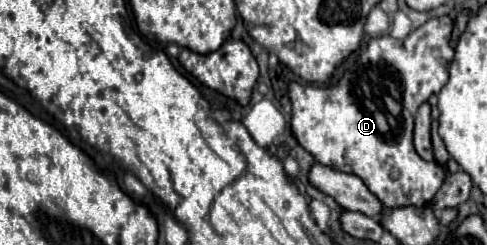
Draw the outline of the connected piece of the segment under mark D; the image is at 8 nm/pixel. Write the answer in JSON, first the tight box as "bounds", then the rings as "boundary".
{"bounds":[289,16,453,208],"boundary":[[[441,16],[441,18],[431,18],[427,20],[423,26],[419,26],[417,30],[413,30],[407,38],[403,40],[395,40],[391,36],[379,36],[379,38],[371,38],[367,42],[367,48],[363,52],[359,52],[357,56],[357,72],[353,68],[347,68],[347,72],[343,72],[343,76],[333,84],[333,86],[305,86],[305,84],[299,84],[299,82],[289,82],[289,100],[291,100],[291,106],[293,106],[293,112],[291,112],[291,134],[293,138],[323,166],[329,166],[329,168],[335,168],[335,170],[341,170],[341,172],[347,172],[347,174],[355,174],[359,178],[363,178],[363,182],[367,184],[367,188],[387,206],[387,208],[395,208],[395,206],[407,206],[407,204],[413,204],[413,206],[427,206],[431,202],[431,198],[435,196],[435,192],[439,190],[439,186],[445,182],[445,170],[441,164],[437,162],[425,162],[423,158],[419,158],[419,154],[415,152],[415,146],[413,146],[413,116],[417,112],[417,108],[435,92],[439,92],[445,84],[447,84],[447,66],[451,66],[451,58],[453,58],[453,48],[449,46],[449,38],[451,38],[451,30],[453,30],[453,20],[449,16]]]}

